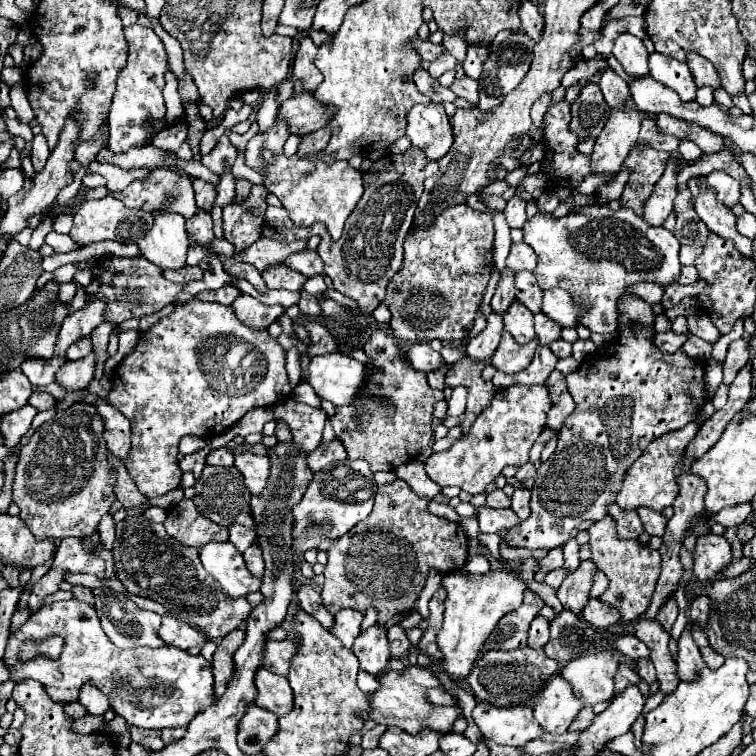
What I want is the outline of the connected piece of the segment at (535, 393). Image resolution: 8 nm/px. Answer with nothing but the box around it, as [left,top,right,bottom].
[425,385,551,495]

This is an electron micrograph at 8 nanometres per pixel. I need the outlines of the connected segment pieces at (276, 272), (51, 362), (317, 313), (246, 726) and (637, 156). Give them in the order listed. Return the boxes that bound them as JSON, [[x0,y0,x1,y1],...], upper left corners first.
[[263,265,307,291],[21,357,65,387],[299,291,321,319],[237,703,277,755],[621,145,669,215]]

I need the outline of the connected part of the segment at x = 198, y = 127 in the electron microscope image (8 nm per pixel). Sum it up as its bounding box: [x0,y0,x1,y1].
[184,101,205,161]

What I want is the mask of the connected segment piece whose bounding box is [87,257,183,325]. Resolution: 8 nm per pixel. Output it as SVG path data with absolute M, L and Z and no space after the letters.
M113 257L113 261L103 263L103 267L107 269L99 277L103 289L99 293L87 295L87 299L97 297L97 299L105 301L107 303L105 319L115 325L119 325L131 317L139 319L143 315L157 313L167 303L173 303L175 297L179 295L179 291L183 291L181 285L165 279L163 273L159 273L159 269L155 269L155 265L151 265L151 261L147 261L143 257Z

